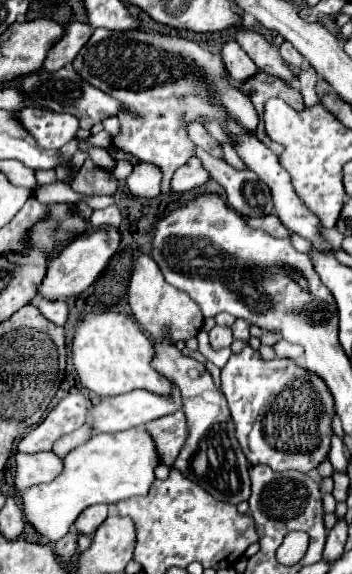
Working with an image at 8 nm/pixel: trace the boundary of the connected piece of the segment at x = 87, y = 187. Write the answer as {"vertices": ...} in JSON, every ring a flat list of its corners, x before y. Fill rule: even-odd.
{"vertices":[[90,158,84,162,84,166,78,170,72,182,72,190,86,194,86,196,104,196,104,194,114,194,118,188,118,180,112,172,96,166]]}

